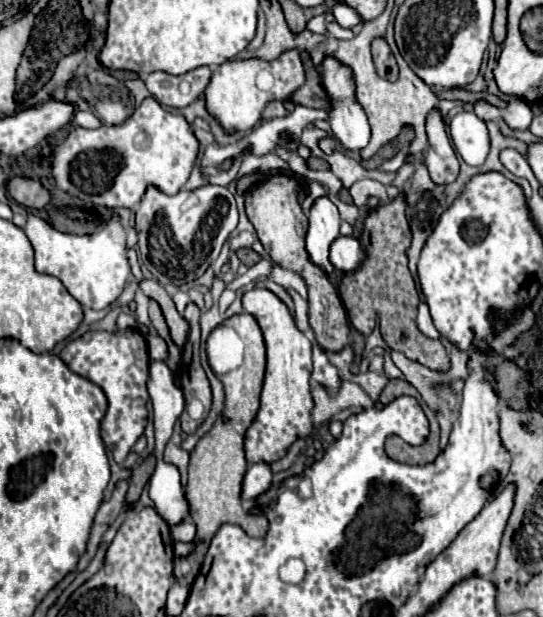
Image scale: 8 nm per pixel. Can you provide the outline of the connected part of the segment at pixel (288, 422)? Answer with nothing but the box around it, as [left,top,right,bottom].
[242,289,314,463]

